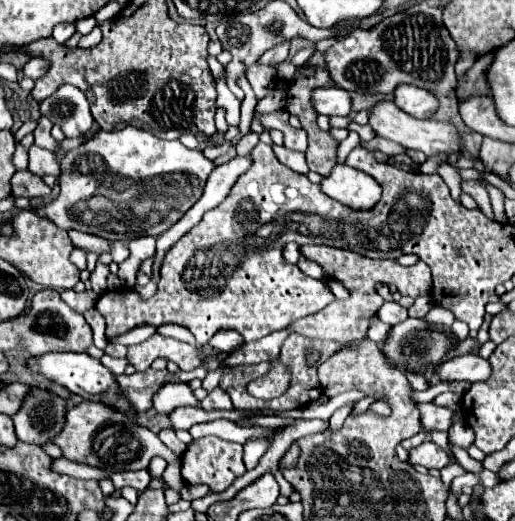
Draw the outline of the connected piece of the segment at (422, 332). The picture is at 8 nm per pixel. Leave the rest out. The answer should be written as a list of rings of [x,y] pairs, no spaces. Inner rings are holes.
[[[407,318],[405,322],[393,326],[389,332],[389,340],[385,342],[385,354],[393,364],[397,364],[399,368],[403,366],[407,370],[419,372],[419,374],[423,374],[429,364],[437,366],[437,362],[447,354],[447,350],[451,350],[449,334],[429,330],[429,324],[421,318]]]

